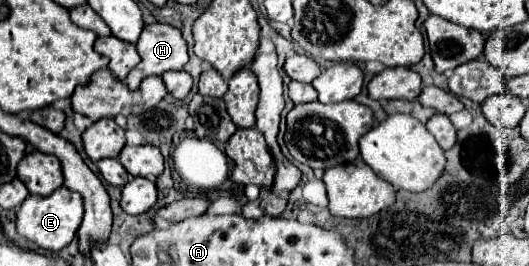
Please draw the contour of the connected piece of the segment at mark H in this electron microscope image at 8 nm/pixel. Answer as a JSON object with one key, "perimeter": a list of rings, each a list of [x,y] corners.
{"perimeter":[[[145,25],[135,47],[139,51],[141,63],[133,67],[125,79],[131,91],[135,91],[145,77],[163,75],[165,71],[181,71],[189,61],[187,43],[179,29],[171,25]]]}

